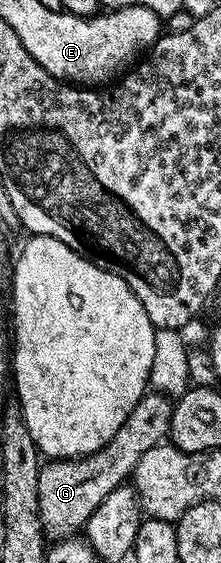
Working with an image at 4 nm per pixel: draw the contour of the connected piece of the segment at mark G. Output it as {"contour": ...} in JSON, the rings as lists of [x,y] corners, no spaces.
{"contour":[[[149,391],[130,410],[126,422],[110,438],[110,442],[93,456],[82,456],[74,460],[49,459],[38,472],[38,510],[41,526],[52,538],[68,538],[79,533],[84,524],[98,510],[102,498],[110,494],[110,490],[119,488],[131,477],[134,466],[138,466],[138,458],[146,454],[146,450],[154,450],[154,446],[165,443],[169,439],[168,431],[172,421],[173,401],[156,391]]]}

